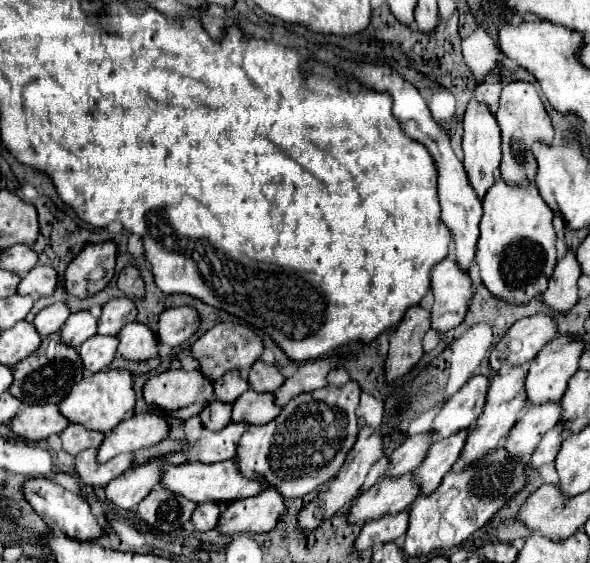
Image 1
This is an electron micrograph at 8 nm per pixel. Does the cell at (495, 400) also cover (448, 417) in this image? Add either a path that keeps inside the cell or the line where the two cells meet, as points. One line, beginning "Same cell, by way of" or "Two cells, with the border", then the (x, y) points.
Two cells, with the border (469, 430), (474, 426), (476, 419), (480, 417), (481, 410), (484, 410), (485, 398), (489, 389), (490, 380)

